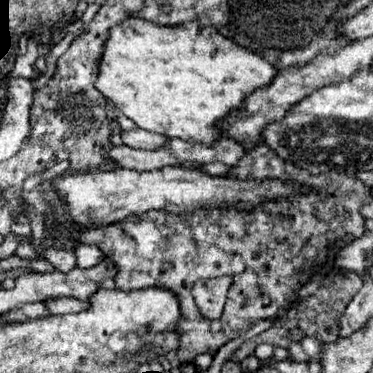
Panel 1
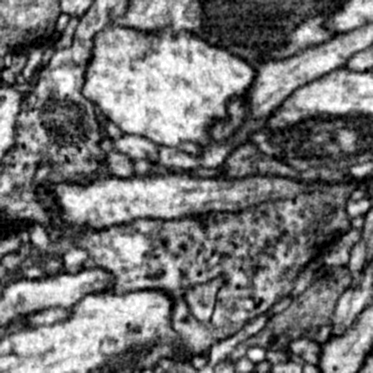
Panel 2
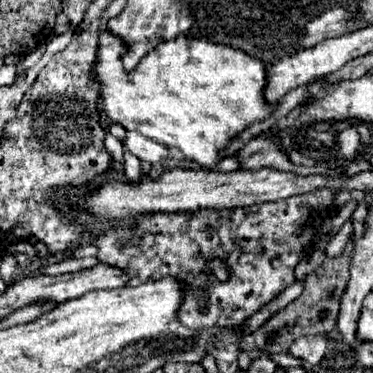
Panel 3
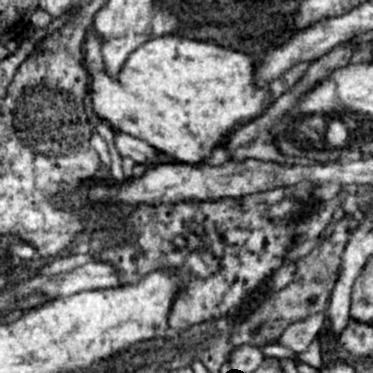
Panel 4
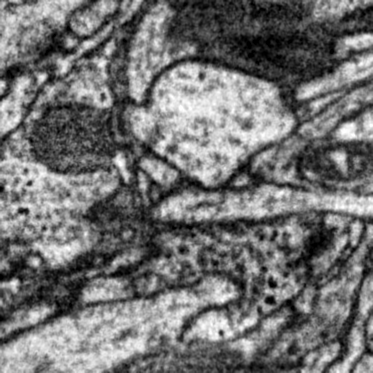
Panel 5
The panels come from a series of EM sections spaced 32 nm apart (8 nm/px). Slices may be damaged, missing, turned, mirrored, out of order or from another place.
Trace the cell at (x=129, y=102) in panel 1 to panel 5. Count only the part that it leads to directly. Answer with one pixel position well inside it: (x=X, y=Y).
(x=207, y=120)

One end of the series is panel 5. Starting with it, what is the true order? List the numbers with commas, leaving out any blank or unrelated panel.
5, 4, 3, 2, 1

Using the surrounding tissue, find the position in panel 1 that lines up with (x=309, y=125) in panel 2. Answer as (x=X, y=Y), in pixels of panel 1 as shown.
(x=322, y=128)

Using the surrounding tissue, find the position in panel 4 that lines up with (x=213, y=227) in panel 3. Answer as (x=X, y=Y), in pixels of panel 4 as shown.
(x=197, y=220)

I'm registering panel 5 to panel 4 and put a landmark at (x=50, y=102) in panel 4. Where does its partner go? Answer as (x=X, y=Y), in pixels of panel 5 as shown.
(x=73, y=121)

